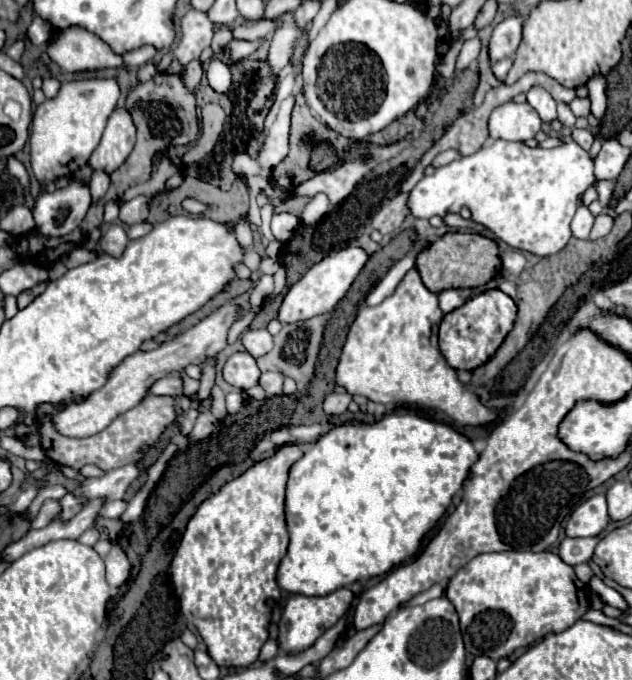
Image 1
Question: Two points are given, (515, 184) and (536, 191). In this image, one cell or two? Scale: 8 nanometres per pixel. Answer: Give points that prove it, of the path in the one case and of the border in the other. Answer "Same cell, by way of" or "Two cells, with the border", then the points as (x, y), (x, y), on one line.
Same cell, by way of (526, 185)

